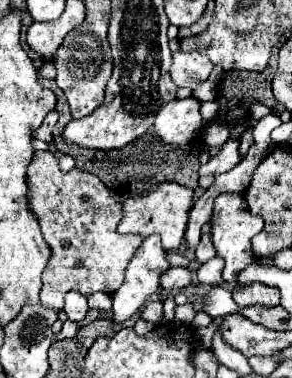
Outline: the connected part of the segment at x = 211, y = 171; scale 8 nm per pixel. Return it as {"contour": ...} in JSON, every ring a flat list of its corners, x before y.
{"contour":[[229,135,227,143,221,147,221,151,215,157,211,157,205,165,201,165,199,175,219,175,219,173,231,171,243,159,239,145,241,145,241,137]]}

